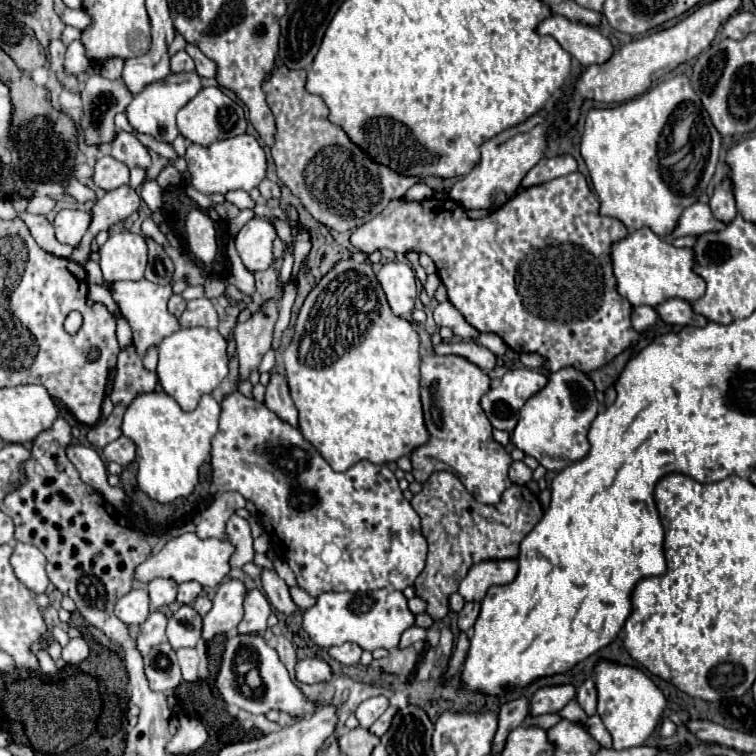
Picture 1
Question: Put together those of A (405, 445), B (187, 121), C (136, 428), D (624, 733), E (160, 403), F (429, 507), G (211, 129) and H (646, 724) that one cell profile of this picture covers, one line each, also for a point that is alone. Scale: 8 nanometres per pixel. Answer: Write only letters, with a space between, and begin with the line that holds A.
A
B G
C E
D H
F

